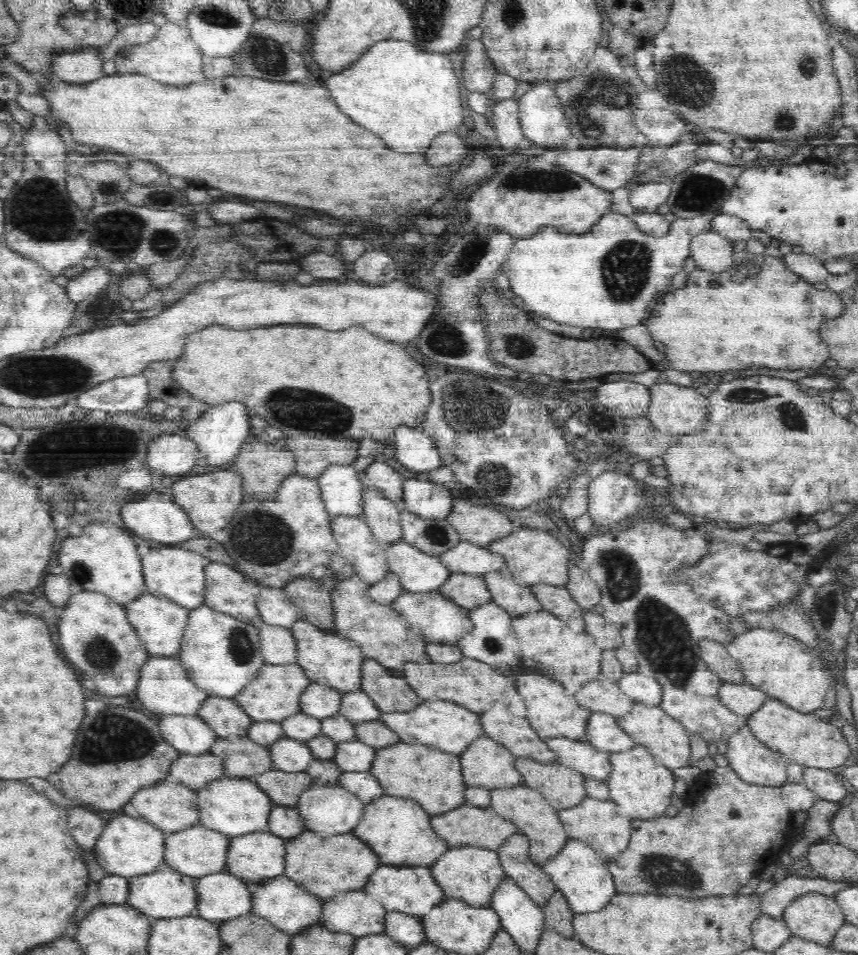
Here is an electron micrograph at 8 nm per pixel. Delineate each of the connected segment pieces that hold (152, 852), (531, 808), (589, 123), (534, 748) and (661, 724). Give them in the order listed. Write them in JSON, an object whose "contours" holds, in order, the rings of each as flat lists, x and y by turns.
{"contours":[[[134,815,118,816,108,820,98,842,93,846,94,856,98,864,110,875,123,877,137,877,154,872,164,866,164,849,167,833,152,826,145,818]],[[524,784,501,789,491,789,490,806,502,818,514,822,518,826,518,834,530,839,529,857,532,862,542,865,548,859,556,856,562,847,570,840,565,831,558,811,534,788]],[[586,69,574,78,556,81,553,89,557,94,562,113,570,125,571,134,576,136,579,148,620,147,644,145,647,138,632,122,637,110,637,93,627,76,614,76,598,69]],[[502,704,492,706,490,710,486,710,480,716,480,722,482,722,482,728,484,728,486,736,494,738,496,742,506,746,516,756,528,757,542,764,556,762,557,754,550,750,550,747,544,743,544,740,540,739,535,730,530,728,530,724,524,718,514,718,508,710,502,710]],[[640,702,622,716,615,717,617,725,629,734,636,745,645,746,666,768,682,768,690,764,691,737,675,718,668,716,660,706,650,706]]]}

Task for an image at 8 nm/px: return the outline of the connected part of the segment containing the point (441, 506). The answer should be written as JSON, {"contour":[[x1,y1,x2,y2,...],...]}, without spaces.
{"contour":[[405,480,401,509,425,519,442,520,452,510,452,496,442,484]]}

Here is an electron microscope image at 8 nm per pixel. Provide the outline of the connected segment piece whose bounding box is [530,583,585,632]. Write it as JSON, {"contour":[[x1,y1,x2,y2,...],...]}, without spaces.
{"contour":[[538,583,530,587,544,611,551,612,564,622,568,622,570,630,584,632,584,609,572,599,570,591,565,586]]}

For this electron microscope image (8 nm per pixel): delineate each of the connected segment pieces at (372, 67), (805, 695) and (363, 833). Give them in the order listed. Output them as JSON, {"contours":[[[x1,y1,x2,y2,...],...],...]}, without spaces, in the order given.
{"contours":[[[391,39,374,44,346,70,332,73,326,80,326,86,340,110,348,114,354,122,378,134,386,142,386,146,398,150,400,154,414,154,426,152,438,134,456,132,462,124,469,124,464,117,459,81,448,53,426,52,406,41]],[[757,627,734,636,734,640,725,647,740,665,745,682,767,692,770,698,803,713,812,713,824,703,829,681,822,673,822,661,794,637,774,628,765,630]],[[383,794,378,800,366,804,365,808,362,822,354,828,354,836,362,838,378,854,382,864,428,866,450,848,446,846,447,842,434,834,430,828,430,814,426,814,414,800,390,798]]]}

